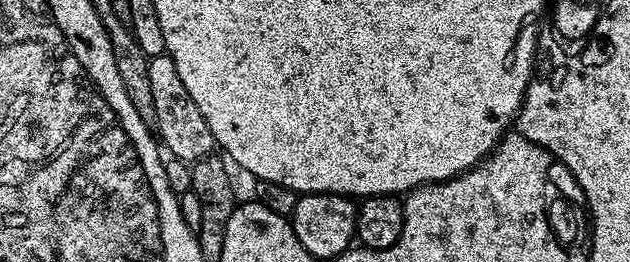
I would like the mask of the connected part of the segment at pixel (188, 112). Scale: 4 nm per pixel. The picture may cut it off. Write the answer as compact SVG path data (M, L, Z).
M169 54L150 59L148 80L152 84L152 108L156 108L153 125L165 153L189 164L211 157L216 150L212 128L208 128L208 120L204 120L200 108L196 108L196 100L188 96L188 88L180 81L180 72L176 72L176 64L172 64Z

